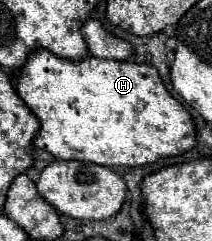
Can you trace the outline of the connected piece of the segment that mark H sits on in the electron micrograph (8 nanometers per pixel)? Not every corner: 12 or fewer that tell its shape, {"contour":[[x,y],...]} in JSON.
{"contour":[[65,60],[17,70],[57,160],[143,166],[195,146],[157,70]]}

